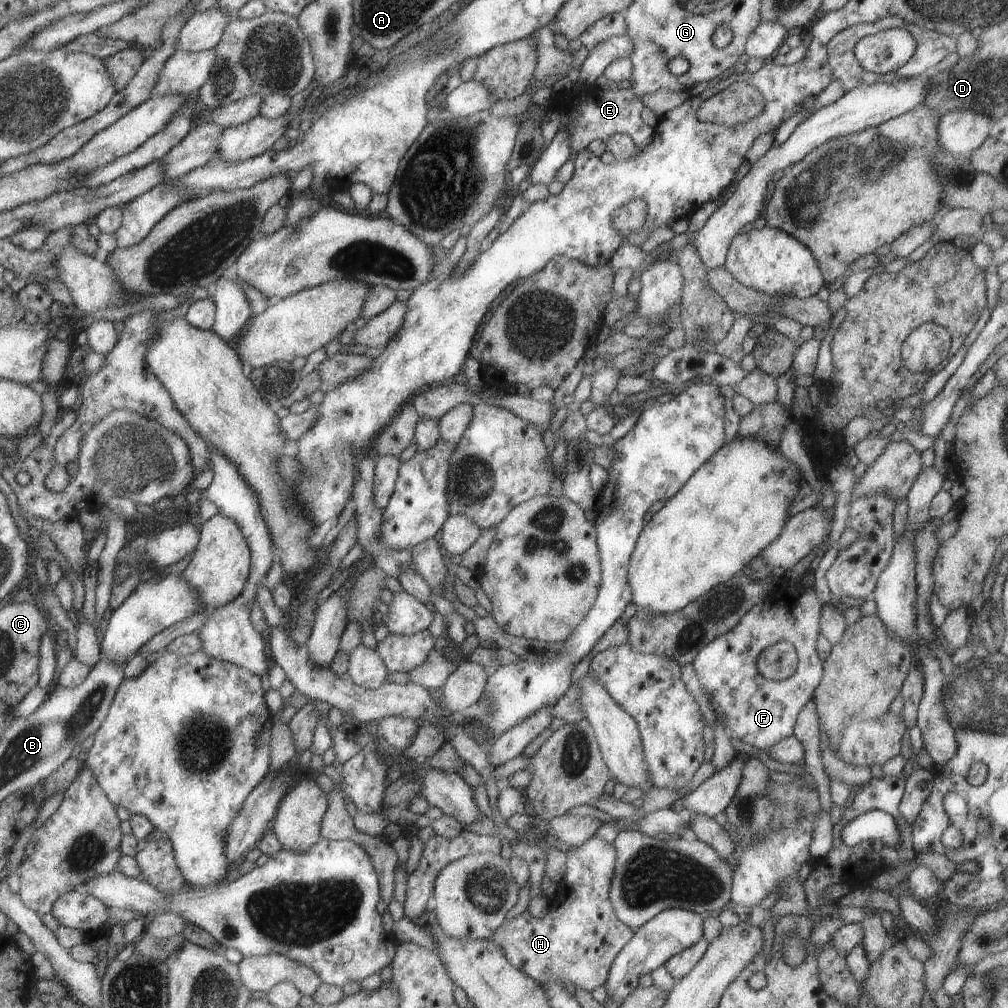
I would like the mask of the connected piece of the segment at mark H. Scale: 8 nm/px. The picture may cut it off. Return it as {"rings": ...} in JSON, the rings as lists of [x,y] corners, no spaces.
{"rings":[[[595,836],[579,846],[574,846],[565,854],[567,864],[561,882],[556,885],[552,898],[548,900],[548,910],[543,918],[534,918],[527,911],[501,923],[492,934],[492,941],[501,946],[507,962],[532,978],[540,985],[545,982],[559,982],[563,988],[579,988],[591,992],[605,984],[610,966],[616,954],[631,940],[634,931],[625,926],[613,912],[609,902],[609,886],[615,868],[615,846]]]}

